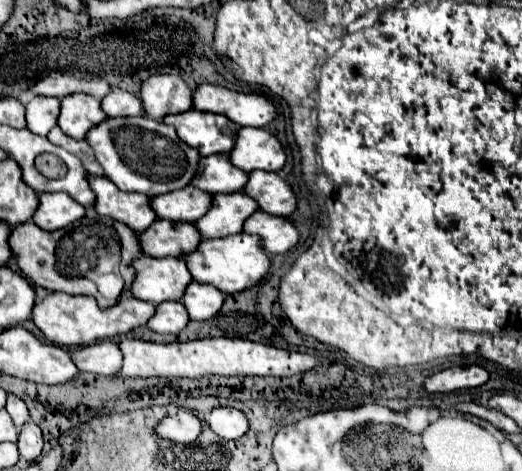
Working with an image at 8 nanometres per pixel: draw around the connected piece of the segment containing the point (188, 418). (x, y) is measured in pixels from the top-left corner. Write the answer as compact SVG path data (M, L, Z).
M179 412L177 416L167 416L159 422L155 432L161 438L167 438L171 442L181 442L181 444L191 444L197 440L197 436L203 432L203 422L191 414L191 412Z

